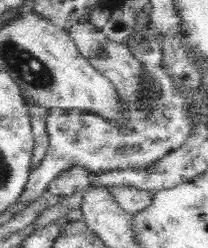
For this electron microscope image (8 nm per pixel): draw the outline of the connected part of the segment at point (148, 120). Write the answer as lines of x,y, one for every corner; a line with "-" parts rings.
158,35
155,36
154,40
152,40
151,44
147,46
147,49
144,49
144,45
140,45
140,37
132,37
131,38
131,45
128,45
128,48
130,51
132,51
132,54
134,54
134,57
138,58
138,61
140,63
144,63
144,73
148,75
152,75
152,77
156,77
156,86
160,89
160,98
159,102
156,102
155,105
152,106
152,108
146,108
145,106
137,106
137,105
127,105
126,102
124,102
124,110
128,112
128,130
120,131
116,125
113,125
111,122
108,122
107,120
104,120
100,116
96,116
95,114
88,114
81,112
80,110
70,110
70,111
64,111
63,109
50,109
50,114
48,114
48,135
49,135
49,147
46,151
46,154
44,155
43,159
40,159
40,162
36,165
36,168
31,169
31,173
29,176
29,180
26,184
26,188
24,190
24,194
20,196
20,201
16,202
22,203
24,202
24,205
30,204
46,187
49,186
49,184
63,171
66,169
69,169
71,166
78,165
78,166
84,166
91,170
92,173
102,173
104,171
114,170
114,169
131,169
132,167
140,168
147,166
150,166
153,162
156,162
159,158
162,158
165,154
168,154
169,152
172,152
173,150
179,149
180,146
184,144
184,141
186,138
188,138
190,134
190,121
192,120
192,117
189,117
188,113
188,106
187,102
183,100
181,93
178,89
175,88
175,84
172,82
172,79
169,76
166,76
163,73
163,70
161,69
161,58
162,58
162,49
161,49
161,43
158,39

